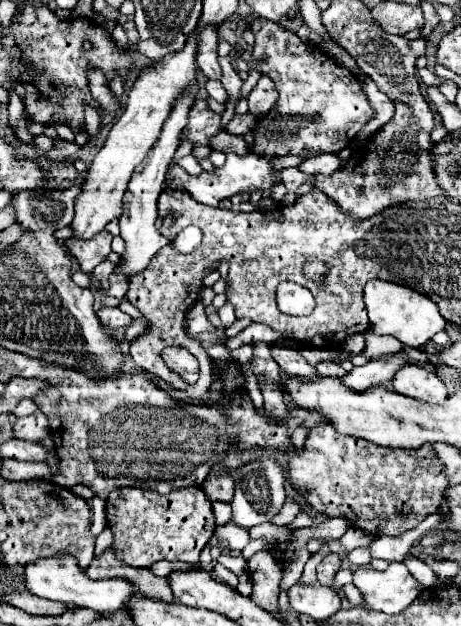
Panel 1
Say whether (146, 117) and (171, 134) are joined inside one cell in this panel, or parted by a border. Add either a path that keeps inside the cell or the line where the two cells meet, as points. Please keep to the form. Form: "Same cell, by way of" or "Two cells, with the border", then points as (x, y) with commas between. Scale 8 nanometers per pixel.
Two cells, with the border (153, 146), (153, 144), (157, 143), (157, 140), (161, 135), (162, 125), (165, 123), (165, 120), (168, 120), (169, 114), (172, 111)

